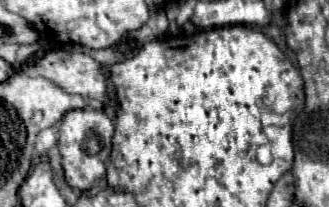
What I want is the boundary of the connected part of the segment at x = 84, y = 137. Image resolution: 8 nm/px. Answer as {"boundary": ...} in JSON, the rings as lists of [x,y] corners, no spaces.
{"boundary":[[[70,110],[60,120],[60,136],[58,136],[58,150],[62,156],[64,178],[72,188],[90,190],[104,174],[106,162],[110,160],[112,150],[112,134],[114,122],[102,110]]]}

